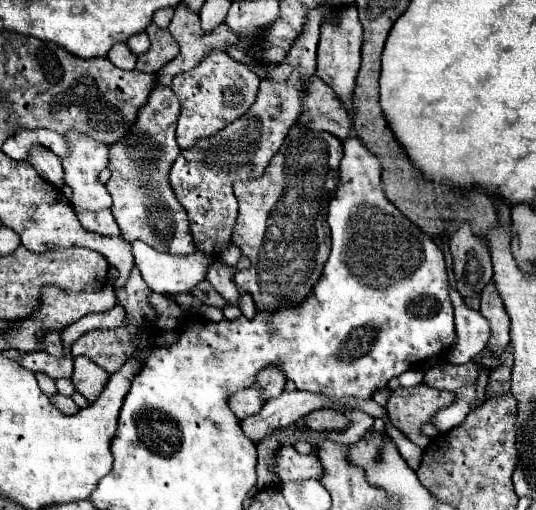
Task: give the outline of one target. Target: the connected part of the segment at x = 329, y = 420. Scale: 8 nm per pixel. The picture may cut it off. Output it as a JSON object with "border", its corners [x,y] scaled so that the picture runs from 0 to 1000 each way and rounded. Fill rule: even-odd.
{"border":[[[619,800],[590,804],[590,808],[571,816],[571,835],[578,843],[590,843],[590,847],[608,847],[608,843],[638,847],[649,839],[649,831],[653,831],[653,824],[638,808],[619,804]]]}

